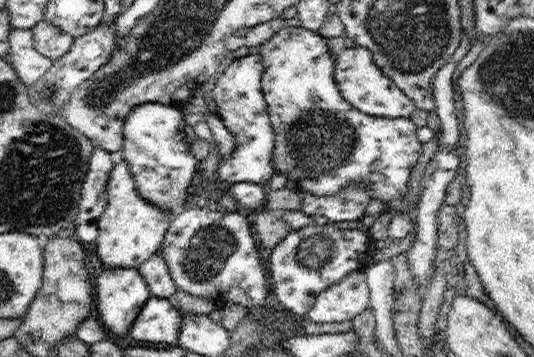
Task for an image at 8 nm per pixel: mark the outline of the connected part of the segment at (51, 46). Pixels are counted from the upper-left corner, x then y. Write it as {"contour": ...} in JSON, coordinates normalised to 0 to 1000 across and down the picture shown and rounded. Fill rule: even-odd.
{"contour":[[[84,53],[64,70],[62,104],[66,137],[97,168],[118,160],[140,112],[131,92],[88,64]]]}

